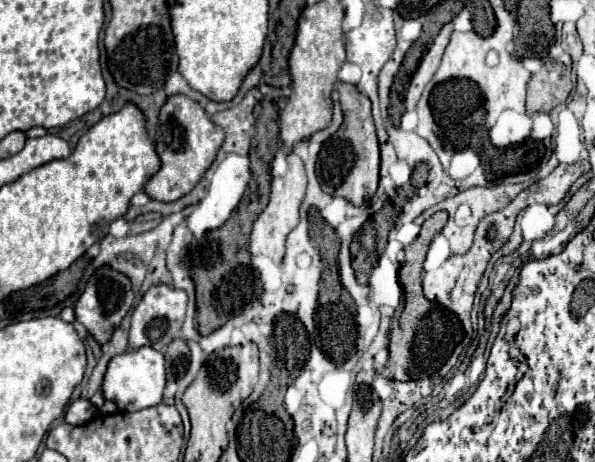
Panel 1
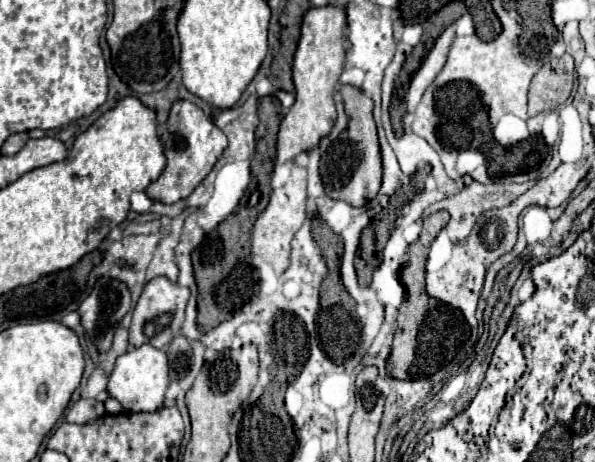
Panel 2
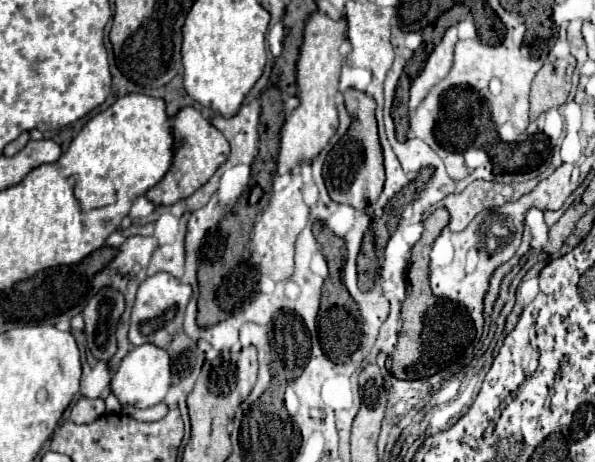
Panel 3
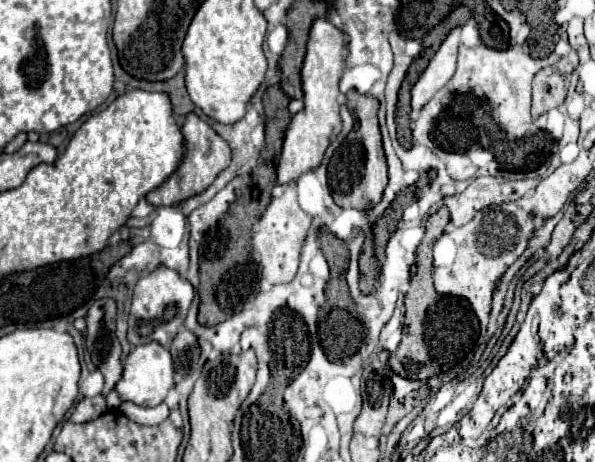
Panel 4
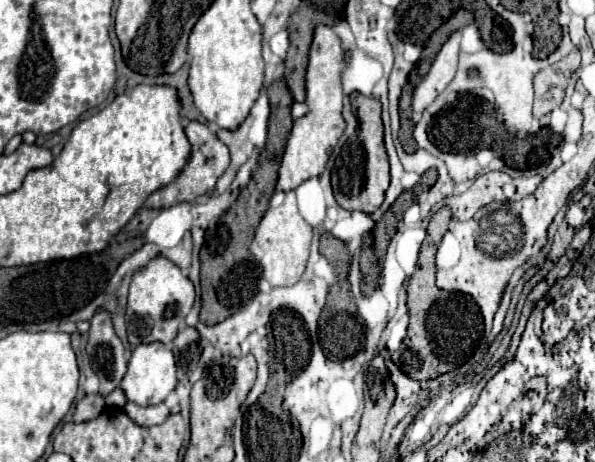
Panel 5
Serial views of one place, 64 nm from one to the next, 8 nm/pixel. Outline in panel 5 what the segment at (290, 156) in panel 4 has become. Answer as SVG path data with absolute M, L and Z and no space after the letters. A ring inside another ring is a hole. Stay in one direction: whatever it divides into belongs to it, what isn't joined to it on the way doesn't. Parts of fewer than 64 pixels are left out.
M324 24L316 26L314 40L310 46L310 56L308 56L308 68L306 68L308 114L294 120L294 126L290 130L286 150L282 156L276 190L292 190L304 180L318 176L324 170L332 146L336 146L338 138L342 136L346 128L346 122L342 118L342 102L344 102L342 84L340 84L342 70L344 70L344 50L342 50L338 34L330 26L324 26Z

